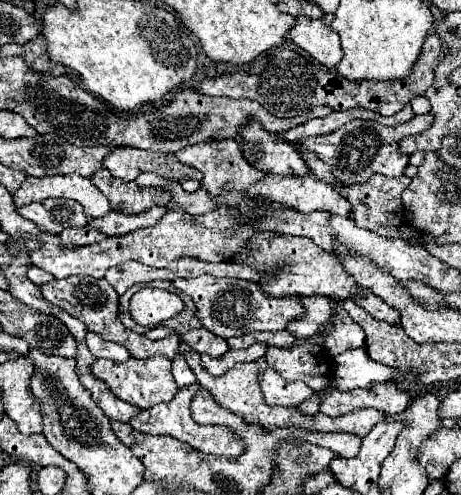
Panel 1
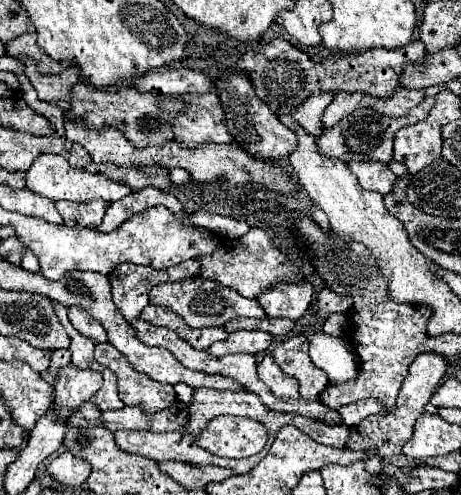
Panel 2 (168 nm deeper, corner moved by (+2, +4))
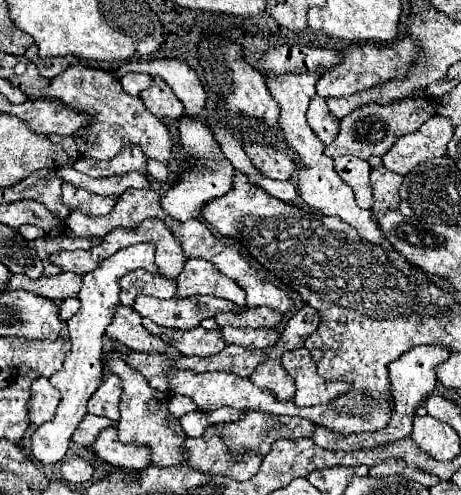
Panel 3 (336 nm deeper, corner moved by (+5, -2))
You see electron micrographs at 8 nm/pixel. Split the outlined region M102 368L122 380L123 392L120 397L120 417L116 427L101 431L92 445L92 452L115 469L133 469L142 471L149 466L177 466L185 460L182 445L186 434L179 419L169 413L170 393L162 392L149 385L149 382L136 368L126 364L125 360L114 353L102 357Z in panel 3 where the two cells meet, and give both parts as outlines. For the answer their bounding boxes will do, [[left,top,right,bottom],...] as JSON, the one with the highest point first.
[[102,353,186,466],[91,427,152,471]]

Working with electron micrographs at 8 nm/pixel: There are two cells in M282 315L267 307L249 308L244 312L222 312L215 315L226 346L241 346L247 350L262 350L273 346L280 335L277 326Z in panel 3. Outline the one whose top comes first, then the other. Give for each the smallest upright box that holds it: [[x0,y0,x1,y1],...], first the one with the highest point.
[[215,307,282,330],[221,326,280,350]]

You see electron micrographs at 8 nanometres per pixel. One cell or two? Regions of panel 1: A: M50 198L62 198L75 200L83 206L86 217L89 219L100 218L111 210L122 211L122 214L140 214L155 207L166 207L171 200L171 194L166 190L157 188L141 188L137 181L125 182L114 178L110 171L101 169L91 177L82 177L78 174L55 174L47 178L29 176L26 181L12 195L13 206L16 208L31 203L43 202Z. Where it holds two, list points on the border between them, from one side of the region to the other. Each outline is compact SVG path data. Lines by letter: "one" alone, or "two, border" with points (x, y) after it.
A: two, border (91, 177), (92, 183), (108, 200), (111, 209)

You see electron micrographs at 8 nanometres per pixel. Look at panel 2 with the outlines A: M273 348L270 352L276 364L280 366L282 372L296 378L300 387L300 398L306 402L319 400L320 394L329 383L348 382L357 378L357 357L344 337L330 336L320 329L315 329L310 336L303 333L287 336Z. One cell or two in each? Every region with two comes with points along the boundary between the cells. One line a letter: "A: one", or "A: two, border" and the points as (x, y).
A: two, border (308, 336), (306, 338), (309, 358), (326, 374), (329, 382)

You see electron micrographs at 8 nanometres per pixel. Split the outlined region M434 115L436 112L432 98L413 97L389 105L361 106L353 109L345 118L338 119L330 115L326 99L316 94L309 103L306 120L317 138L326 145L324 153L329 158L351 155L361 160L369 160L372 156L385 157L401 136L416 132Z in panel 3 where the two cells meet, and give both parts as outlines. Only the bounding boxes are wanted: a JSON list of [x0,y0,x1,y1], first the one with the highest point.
[[306,94,340,145],[324,97,436,160]]

